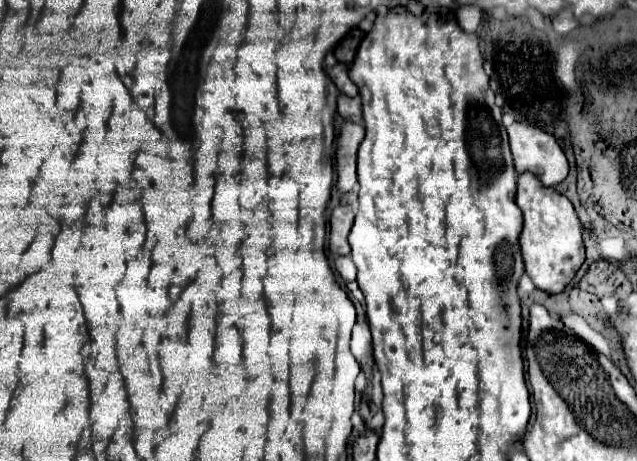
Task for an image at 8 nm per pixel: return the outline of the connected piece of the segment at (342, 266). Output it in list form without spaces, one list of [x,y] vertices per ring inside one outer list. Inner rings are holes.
[[[339,256],[339,258],[335,258],[335,268],[337,268],[337,272],[341,274],[341,278],[345,280],[345,282],[351,282],[351,280],[355,280],[355,264],[353,264],[353,260],[349,258],[349,256]]]

